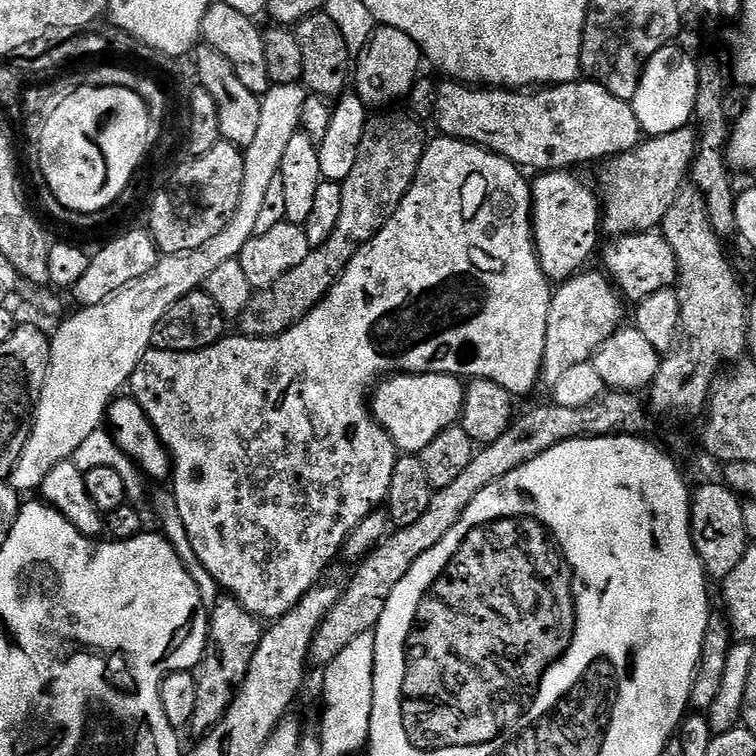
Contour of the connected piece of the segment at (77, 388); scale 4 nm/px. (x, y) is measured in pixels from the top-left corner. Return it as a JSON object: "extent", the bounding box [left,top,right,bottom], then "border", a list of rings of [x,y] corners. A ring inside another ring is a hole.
{"extent":[10,83,310,494],"border":[[[303,83],[273,84],[272,87],[268,89],[267,94],[260,97],[260,109],[262,110],[262,114],[258,121],[258,131],[256,131],[253,140],[250,141],[250,146],[243,149],[246,170],[242,173],[242,198],[238,198],[238,210],[234,210],[234,218],[230,218],[230,222],[226,222],[226,227],[224,227],[219,234],[214,234],[214,238],[210,238],[210,242],[202,242],[202,246],[198,246],[198,250],[182,250],[182,254],[178,254],[177,256],[161,255],[159,262],[157,262],[154,266],[154,270],[150,270],[150,274],[146,274],[142,278],[138,278],[134,282],[130,282],[126,286],[122,286],[122,290],[118,290],[114,294],[110,294],[110,298],[106,298],[102,302],[98,302],[98,306],[90,306],[89,308],[81,307],[79,310],[76,310],[80,312],[74,313],[73,316],[66,317],[65,320],[57,326],[56,333],[54,331],[51,333],[50,339],[52,342],[52,349],[50,350],[50,362],[48,363],[48,369],[46,370],[46,382],[42,386],[40,397],[36,403],[36,410],[32,414],[32,429],[26,438],[26,446],[22,446],[22,454],[18,454],[18,462],[12,468],[12,475],[10,477],[10,483],[17,492],[21,494],[27,494],[27,492],[35,493],[46,478],[46,474],[48,474],[54,466],[58,466],[58,462],[70,460],[74,454],[74,450],[78,450],[78,446],[82,446],[82,441],[90,434],[94,434],[94,430],[98,430],[102,427],[105,423],[112,401],[117,399],[119,392],[116,391],[118,391],[123,384],[125,387],[125,385],[131,381],[134,370],[138,366],[138,362],[147,354],[148,349],[152,347],[154,326],[158,326],[158,322],[162,322],[162,314],[166,314],[166,310],[170,310],[170,306],[174,306],[174,302],[178,302],[178,298],[182,298],[186,294],[203,289],[207,276],[209,276],[209,274],[211,274],[211,272],[219,265],[237,259],[240,255],[240,251],[242,250],[242,246],[246,246],[246,242],[250,242],[250,238],[256,235],[254,226],[261,212],[261,207],[264,205],[266,190],[271,184],[273,184],[274,178],[280,174],[282,158],[286,154],[290,138],[294,138],[294,134],[301,131],[300,123],[302,122],[302,110],[306,106],[309,95],[310,93],[308,89],[304,87]]]}

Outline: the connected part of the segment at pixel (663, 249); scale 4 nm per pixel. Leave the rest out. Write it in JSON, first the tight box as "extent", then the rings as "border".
{"extent":[602,230,679,301],"border":[[[653,230],[635,232],[629,236],[618,236],[609,244],[612,245],[604,252],[602,268],[625,301],[645,300],[650,294],[672,288],[679,281],[678,258],[674,254],[670,242],[666,242],[663,231]]]}

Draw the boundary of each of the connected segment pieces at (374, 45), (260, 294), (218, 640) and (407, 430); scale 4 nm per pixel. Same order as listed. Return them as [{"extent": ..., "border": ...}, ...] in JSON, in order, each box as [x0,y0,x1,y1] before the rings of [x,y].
[{"extent":[354,28,422,110],"border":[[[385,28],[375,29],[377,32],[367,37],[364,52],[359,55],[354,66],[354,92],[365,107],[378,110],[387,107],[388,102],[407,97],[413,82],[419,77],[422,53],[410,38],[410,34],[402,34],[402,30]]]},{"extent":[238,111,426,338],"border":[[[390,111],[369,115],[354,170],[350,170],[348,177],[342,181],[342,214],[334,234],[330,234],[322,246],[312,249],[312,253],[300,265],[294,266],[294,270],[282,274],[278,282],[253,291],[246,310],[242,310],[238,318],[239,331],[243,335],[257,338],[277,336],[310,314],[310,310],[322,302],[324,295],[344,273],[350,258],[354,258],[354,254],[358,254],[358,250],[362,250],[362,246],[370,242],[374,234],[382,230],[382,226],[386,226],[394,210],[398,210],[418,174],[426,139],[424,128],[420,125],[423,123],[417,117],[407,111]]]},{"extent":[190,594,264,737],"border":[[[222,594],[211,605],[208,612],[208,645],[195,673],[198,703],[194,705],[194,718],[190,725],[193,737],[204,736],[224,717],[244,681],[246,670],[250,668],[254,650],[258,650],[258,642],[262,642],[264,629],[260,617],[250,614],[246,606],[232,596]]]},{"extent":[370,372,466,454],"border":[[[410,372],[381,379],[370,396],[372,415],[376,417],[404,454],[418,454],[434,442],[442,430],[453,427],[464,409],[466,384],[459,376],[441,372]]]}]

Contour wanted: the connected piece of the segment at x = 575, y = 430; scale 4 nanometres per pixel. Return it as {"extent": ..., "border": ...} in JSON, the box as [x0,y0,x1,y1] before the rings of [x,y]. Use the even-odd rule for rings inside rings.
{"extent":[308,390,646,670],"border":[[[606,390],[599,400],[590,402],[590,406],[558,406],[551,402],[540,404],[529,410],[525,416],[517,415],[512,425],[494,442],[483,445],[473,455],[470,466],[458,474],[450,486],[442,486],[433,491],[430,506],[426,514],[418,518],[405,528],[397,528],[387,538],[380,541],[371,553],[359,561],[356,574],[348,586],[344,586],[340,594],[340,601],[322,618],[322,626],[314,634],[314,642],[310,642],[308,659],[311,667],[317,670],[327,668],[334,658],[338,658],[341,650],[354,638],[375,629],[376,623],[382,618],[382,610],[386,610],[386,602],[390,602],[390,594],[394,594],[394,586],[406,578],[406,570],[426,554],[426,550],[434,550],[450,530],[462,518],[466,506],[486,490],[498,478],[518,470],[526,462],[538,458],[538,454],[546,454],[554,446],[562,442],[570,442],[586,436],[610,436],[615,434],[632,434],[637,431],[640,419],[646,412],[646,404],[640,401],[641,397],[635,392]]]}

